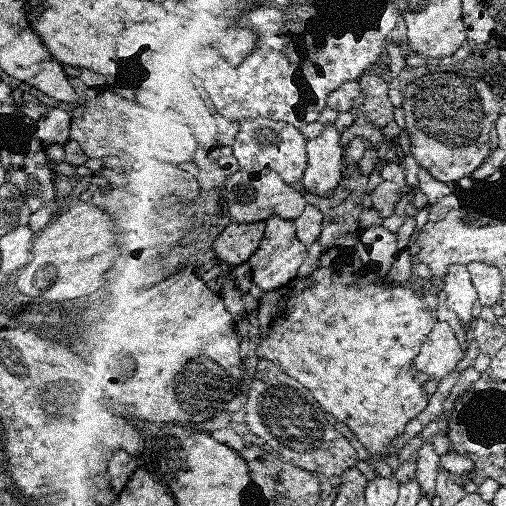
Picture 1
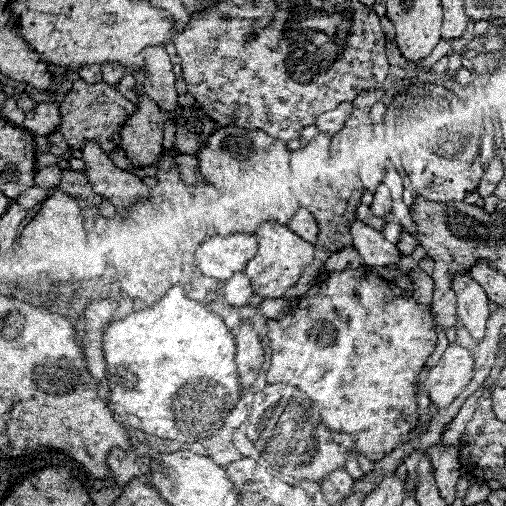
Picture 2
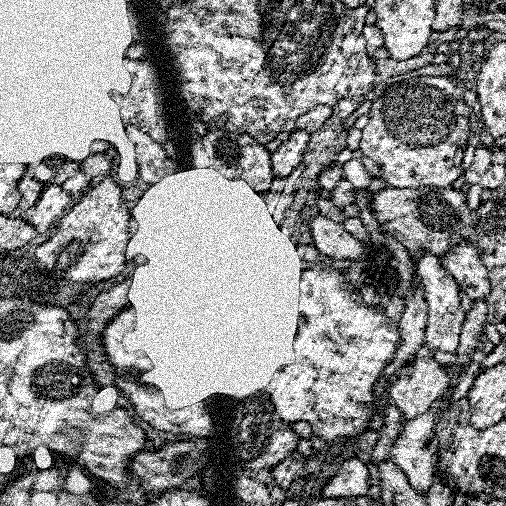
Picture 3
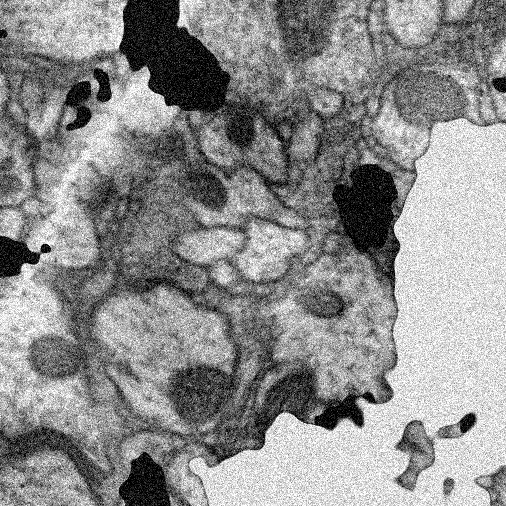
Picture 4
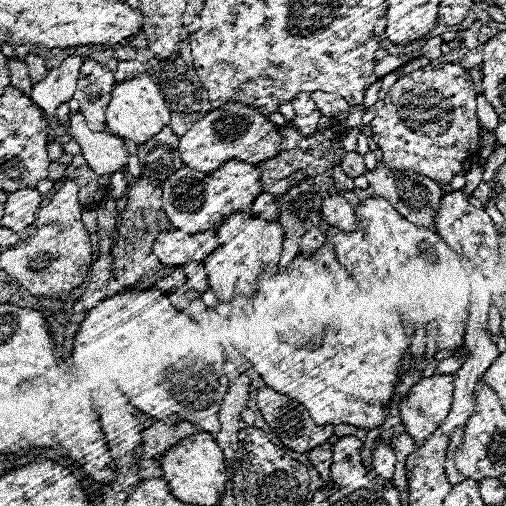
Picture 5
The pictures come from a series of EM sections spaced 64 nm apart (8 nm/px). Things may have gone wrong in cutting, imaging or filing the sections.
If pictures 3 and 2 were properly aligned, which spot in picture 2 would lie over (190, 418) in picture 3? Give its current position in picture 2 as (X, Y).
(155, 416)

